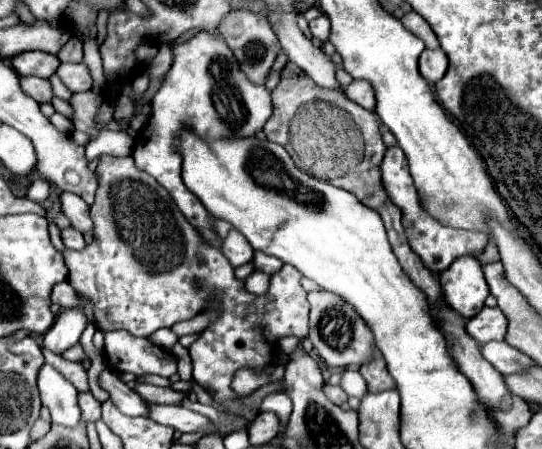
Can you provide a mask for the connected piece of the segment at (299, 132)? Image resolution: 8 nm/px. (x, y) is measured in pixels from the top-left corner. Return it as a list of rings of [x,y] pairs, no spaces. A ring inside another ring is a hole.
[[[291,62],[283,68],[281,82],[273,90],[273,106],[273,116],[263,126],[267,140],[285,146],[299,170],[305,170],[307,174],[313,174],[337,188],[349,190],[365,206],[381,214],[395,256],[413,284],[427,294],[427,300],[433,308],[433,298],[437,298],[441,286],[437,278],[433,278],[433,274],[429,274],[429,270],[423,266],[421,258],[411,250],[401,224],[401,210],[389,200],[381,182],[379,166],[385,156],[385,144],[379,132],[379,118],[345,98],[341,90],[321,90],[299,66]]]

